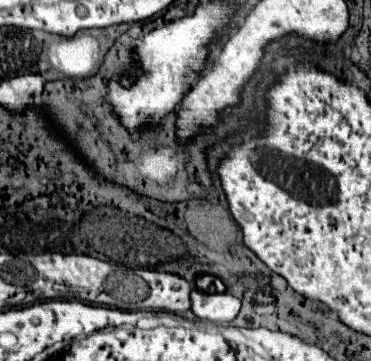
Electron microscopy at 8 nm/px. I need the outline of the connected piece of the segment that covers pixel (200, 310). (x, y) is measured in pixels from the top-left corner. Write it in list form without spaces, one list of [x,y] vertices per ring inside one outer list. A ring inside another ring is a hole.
[[[194,288],[190,294],[190,302],[192,302],[192,306],[190,306],[192,312],[200,320],[214,322],[214,324],[228,324],[240,312],[240,300],[228,292],[208,294],[208,292]]]

